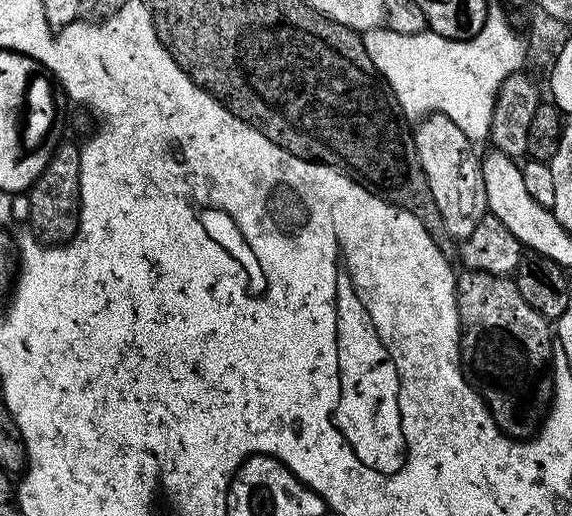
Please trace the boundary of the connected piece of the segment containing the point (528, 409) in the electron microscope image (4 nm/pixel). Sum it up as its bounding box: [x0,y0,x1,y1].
[457,271,555,443]

